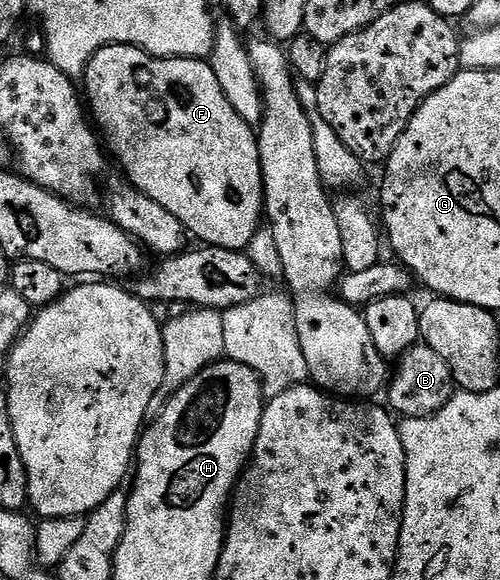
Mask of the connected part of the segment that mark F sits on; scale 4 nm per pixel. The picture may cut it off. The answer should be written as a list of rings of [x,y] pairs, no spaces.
[[[116,42],[112,46],[100,48],[100,52],[96,52],[96,56],[92,56],[92,60],[86,66],[85,82],[84,102],[88,107],[89,117],[92,119],[97,133],[104,139],[109,153],[111,155],[114,153],[118,157],[123,172],[131,178],[129,181],[141,193],[156,200],[156,204],[168,208],[168,212],[172,212],[172,216],[176,216],[176,220],[180,220],[180,224],[187,232],[193,237],[195,234],[199,238],[199,243],[229,250],[245,251],[246,245],[250,243],[252,236],[256,236],[256,232],[264,222],[266,194],[262,190],[262,161],[260,160],[258,135],[255,127],[249,126],[240,116],[240,112],[236,112],[236,108],[232,108],[232,104],[228,104],[228,96],[224,96],[224,88],[220,88],[220,84],[216,80],[216,72],[212,72],[209,61],[200,58],[154,58],[138,46],[130,46],[127,42]]]

